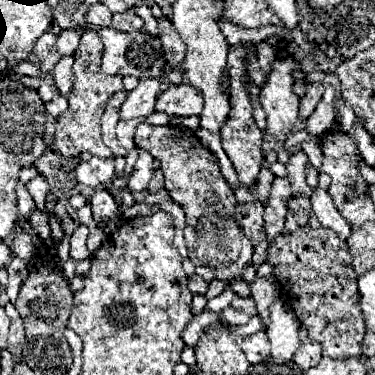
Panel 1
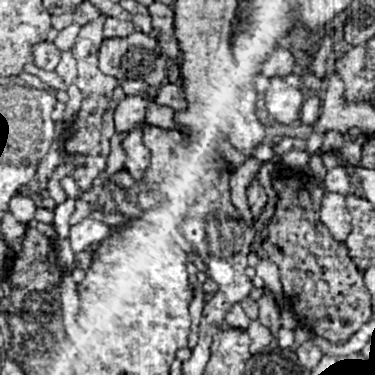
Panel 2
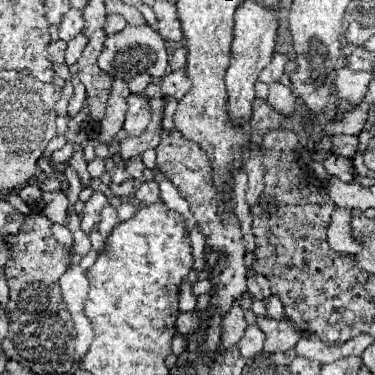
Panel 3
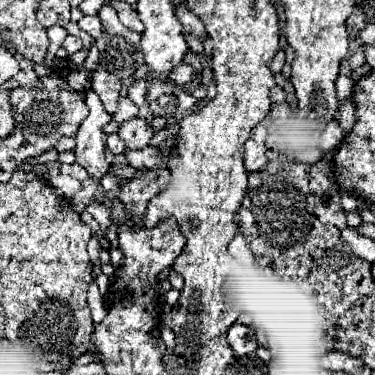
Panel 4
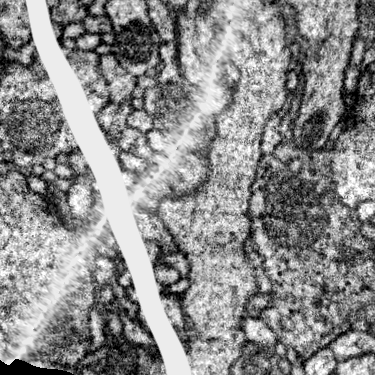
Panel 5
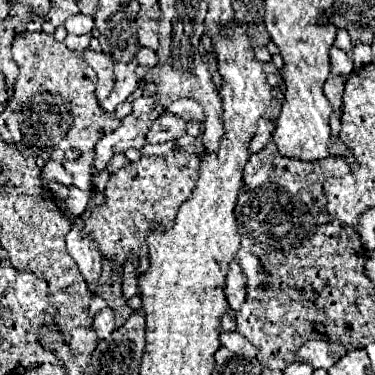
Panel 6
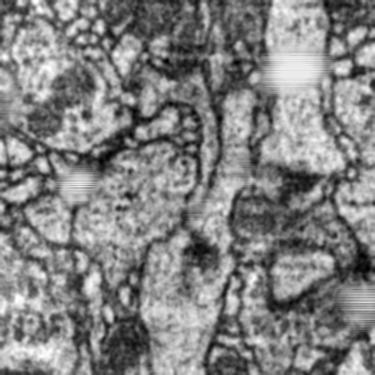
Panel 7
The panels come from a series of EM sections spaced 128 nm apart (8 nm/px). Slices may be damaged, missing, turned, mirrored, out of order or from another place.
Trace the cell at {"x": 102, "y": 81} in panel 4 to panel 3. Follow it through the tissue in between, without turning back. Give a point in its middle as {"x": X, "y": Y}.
{"x": 116, "y": 109}

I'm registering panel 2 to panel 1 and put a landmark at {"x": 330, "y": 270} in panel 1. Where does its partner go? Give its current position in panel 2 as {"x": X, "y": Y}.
{"x": 333, "y": 265}

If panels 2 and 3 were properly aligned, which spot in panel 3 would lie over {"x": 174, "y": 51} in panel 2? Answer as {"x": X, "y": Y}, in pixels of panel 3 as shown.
{"x": 177, "y": 46}

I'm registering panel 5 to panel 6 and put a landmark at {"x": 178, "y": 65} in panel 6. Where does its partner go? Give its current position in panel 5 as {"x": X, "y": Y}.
{"x": 196, "y": 67}

